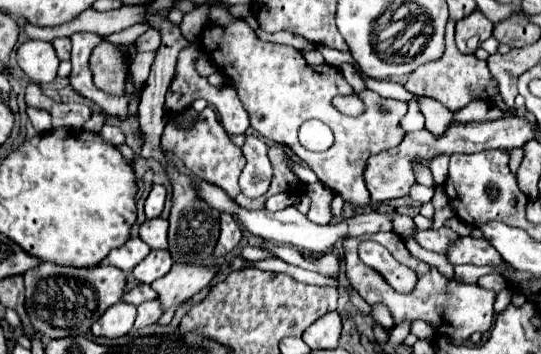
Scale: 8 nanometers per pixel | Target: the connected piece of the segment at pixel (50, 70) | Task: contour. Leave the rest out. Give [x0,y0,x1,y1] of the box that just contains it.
[17,39,59,85]

